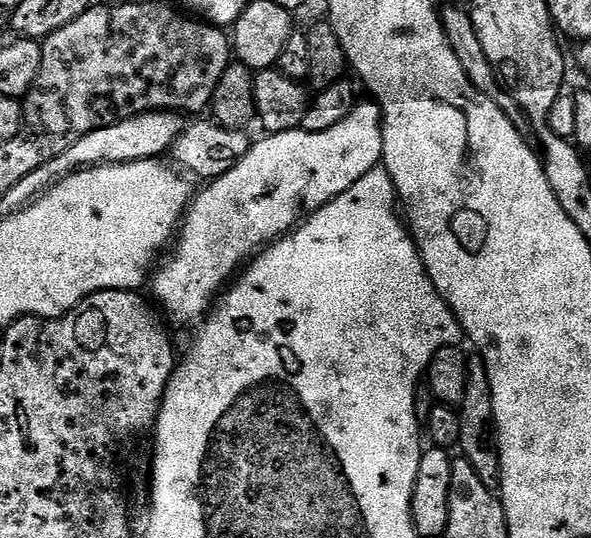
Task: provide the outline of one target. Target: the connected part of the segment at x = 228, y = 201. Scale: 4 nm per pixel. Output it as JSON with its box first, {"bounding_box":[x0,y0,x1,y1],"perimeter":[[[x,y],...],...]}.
{"bounding_box":[149,101,383,325],"perimeter":[[[356,101],[349,116],[333,124],[333,128],[325,128],[325,132],[309,132],[300,128],[280,134],[267,134],[260,142],[252,141],[249,152],[237,165],[229,168],[229,172],[220,178],[210,179],[204,185],[207,187],[192,197],[173,242],[175,251],[154,267],[149,278],[149,287],[155,293],[154,301],[171,313],[177,325],[202,323],[221,291],[236,277],[244,263],[254,258],[268,244],[290,234],[300,222],[341,196],[341,192],[353,188],[361,176],[382,163],[383,113],[378,102],[366,101]]]}

